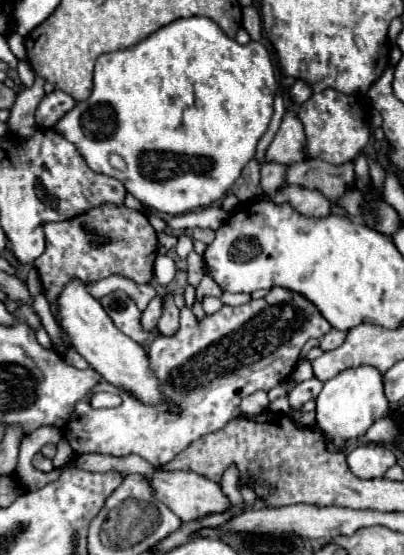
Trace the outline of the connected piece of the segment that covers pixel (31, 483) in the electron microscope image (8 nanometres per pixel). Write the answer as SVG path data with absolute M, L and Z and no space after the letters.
M25 439L21 441L21 451L19 451L19 461L17 461L17 475L19 475L19 481L23 483L23 487L29 491L31 489L41 489L43 485L59 479L59 467L55 467L51 473L43 473L43 471L37 471L33 465L31 465L31 451L29 451L29 445L25 445Z

